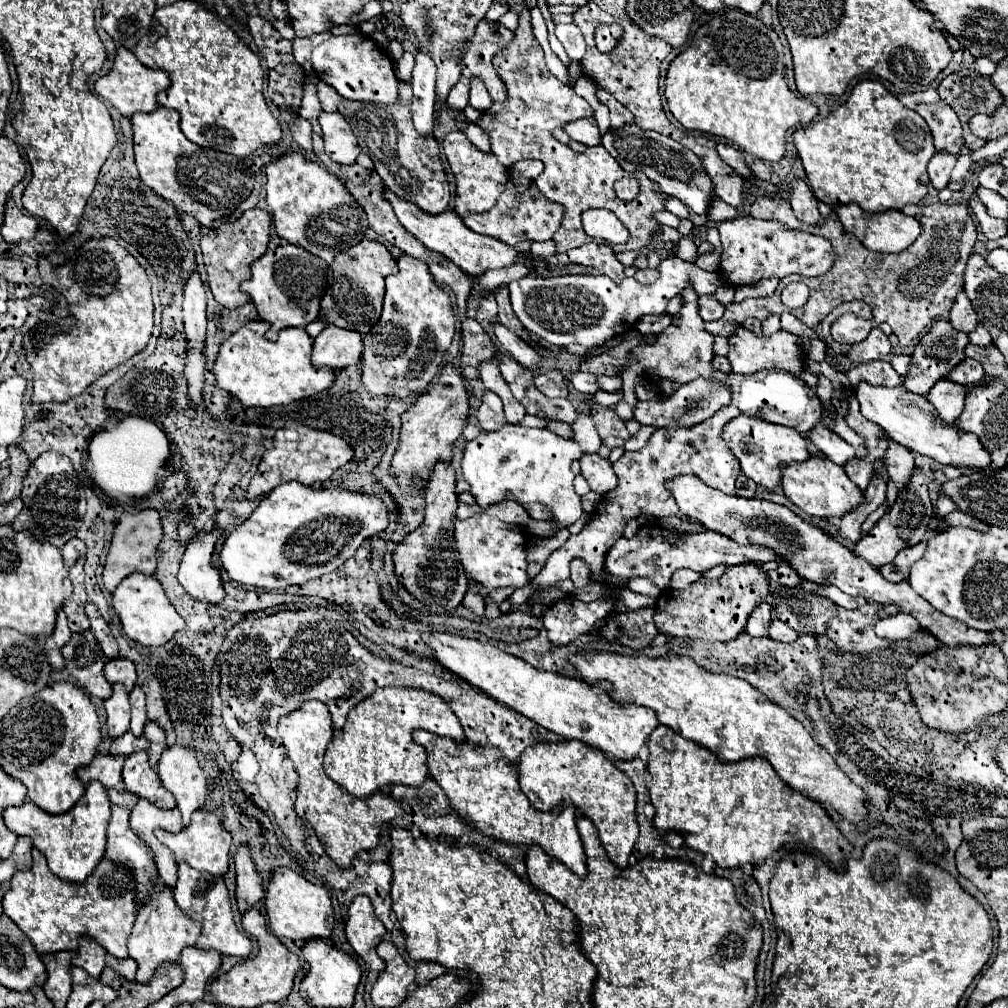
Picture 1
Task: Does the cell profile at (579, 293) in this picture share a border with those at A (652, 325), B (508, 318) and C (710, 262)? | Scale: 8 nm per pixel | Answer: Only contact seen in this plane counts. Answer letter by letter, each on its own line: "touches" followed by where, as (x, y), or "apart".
A: touches (645, 315)
B: touches (514, 312)
C: touches (705, 270)

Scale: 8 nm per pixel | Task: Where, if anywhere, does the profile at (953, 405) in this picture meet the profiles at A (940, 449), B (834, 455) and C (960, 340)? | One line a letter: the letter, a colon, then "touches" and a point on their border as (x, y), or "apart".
A: touches (938, 412)
B: apart
C: touches (934, 384)

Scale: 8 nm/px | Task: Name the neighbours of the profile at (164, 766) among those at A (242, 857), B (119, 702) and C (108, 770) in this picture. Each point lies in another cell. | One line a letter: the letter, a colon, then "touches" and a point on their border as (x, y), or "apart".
A: apart
B: apart
C: apart

